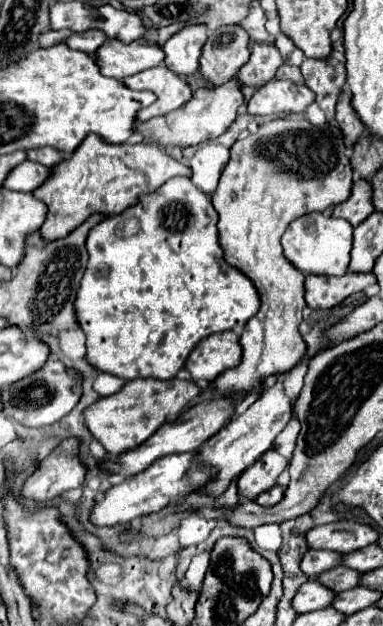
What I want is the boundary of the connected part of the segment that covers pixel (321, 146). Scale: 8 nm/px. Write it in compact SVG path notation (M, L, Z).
M285 117L265 123L259 127L257 133L249 135L243 141L237 141L231 147L231 159L221 173L219 187L213 193L211 201L215 211L219 213L217 229L223 257L231 267L243 271L243 275L247 275L253 281L261 297L261 309L247 321L245 331L239 339L243 345L243 361L237 367L223 371L215 381L211 381L207 391L223 397L239 393L249 395L257 391L257 387L261 389L265 377L283 375L303 359L307 345L299 333L299 325L303 321L305 309L305 277L283 257L281 235L297 217L303 217L313 211L325 211L327 207L335 207L341 201L345 201L351 195L351 183L353 169L349 165L349 159L345 157L345 143L341 131L333 127L315 127L303 117Z

